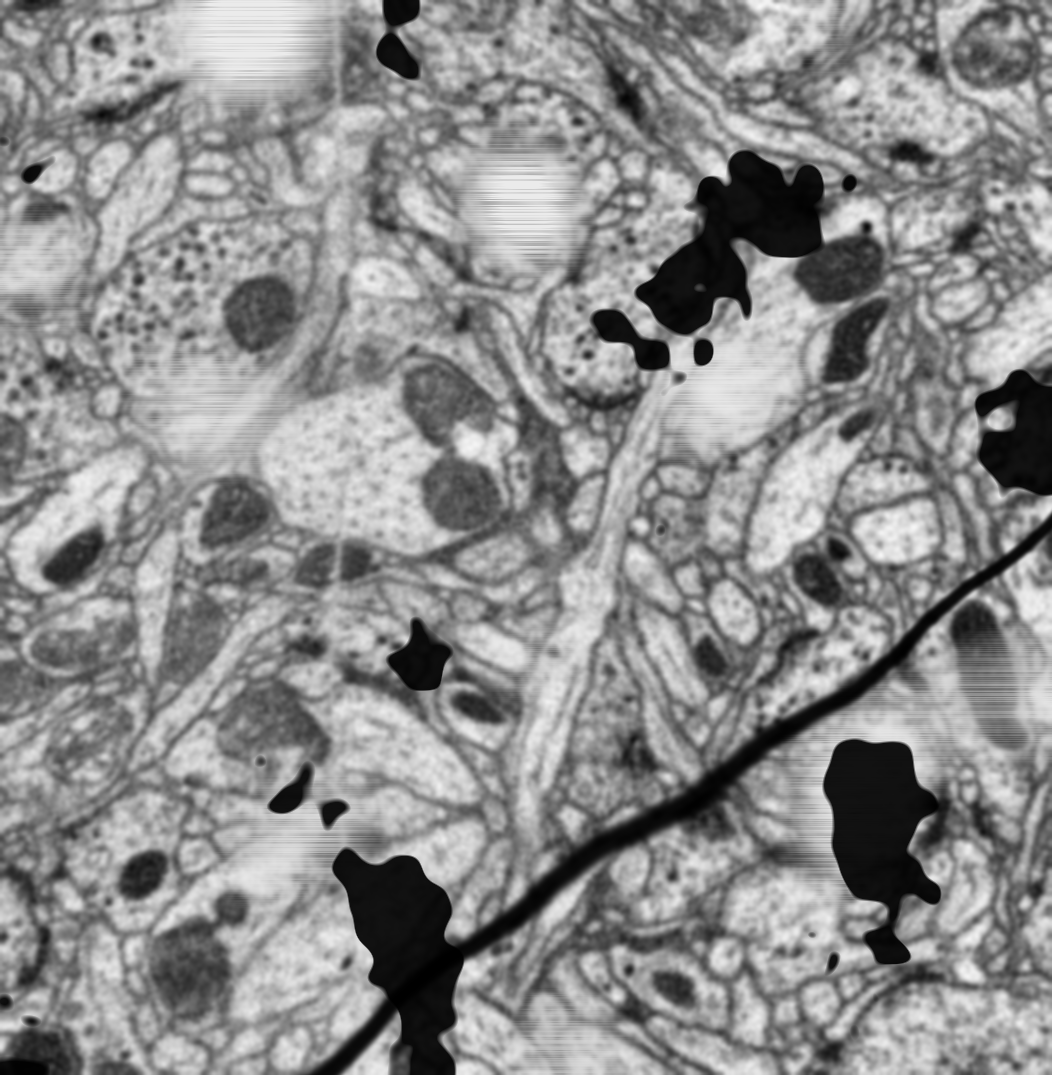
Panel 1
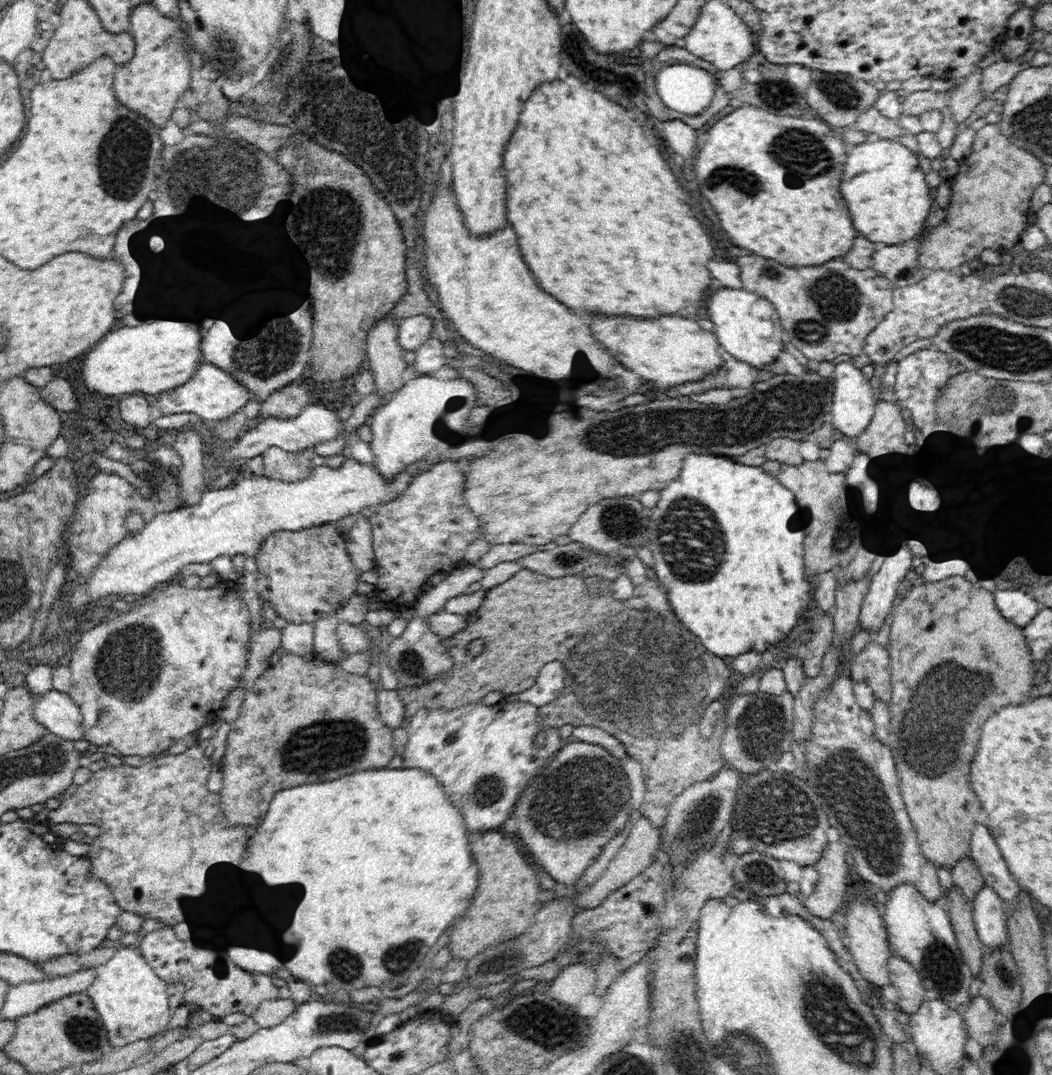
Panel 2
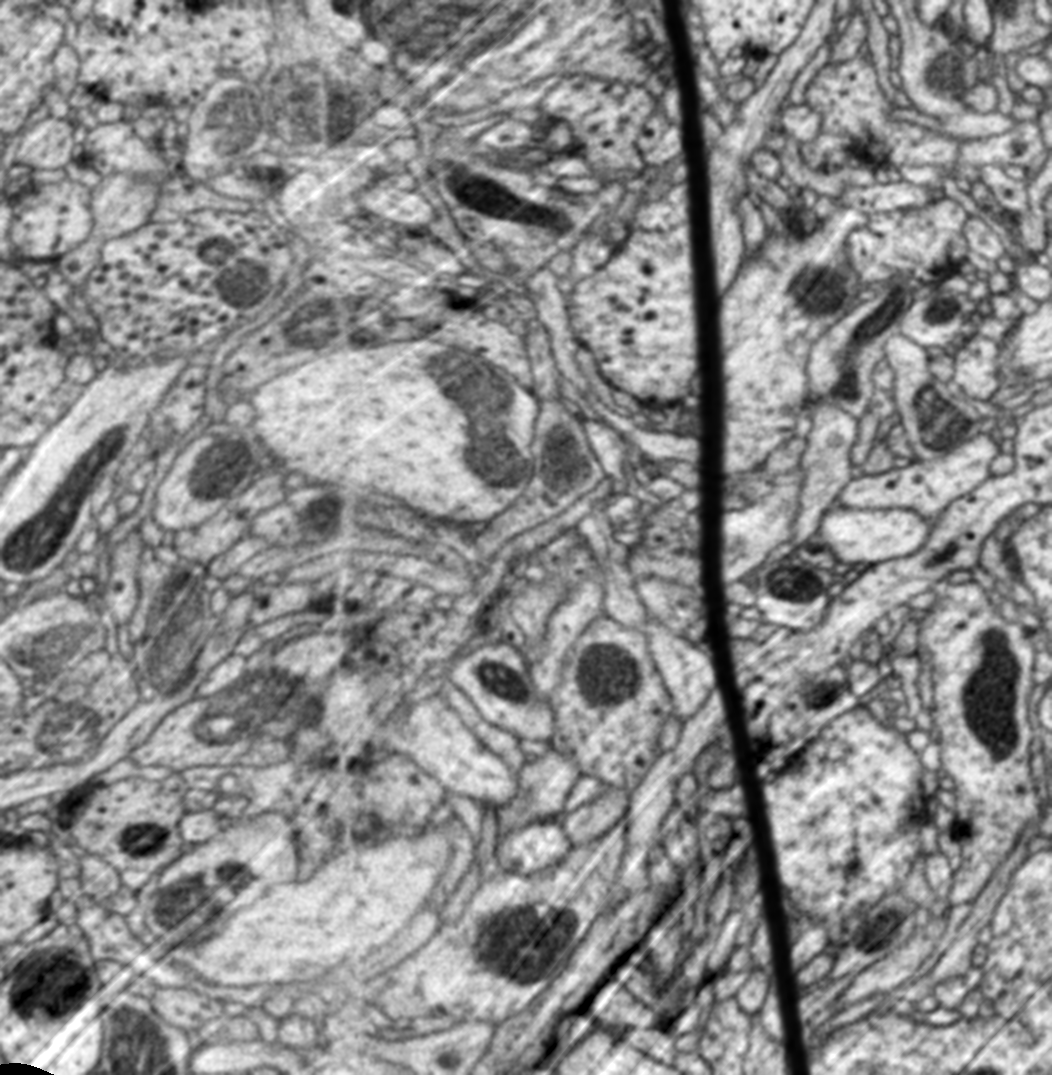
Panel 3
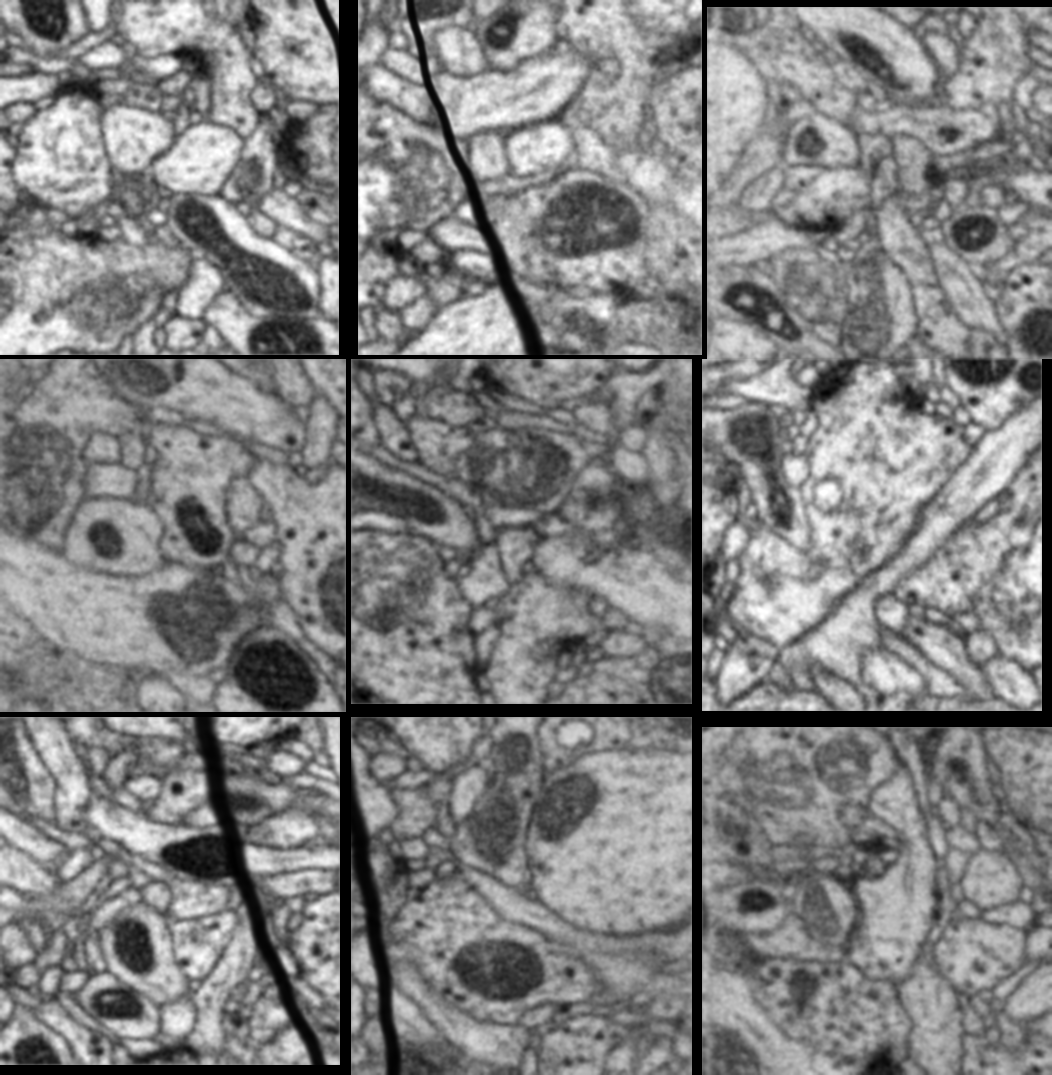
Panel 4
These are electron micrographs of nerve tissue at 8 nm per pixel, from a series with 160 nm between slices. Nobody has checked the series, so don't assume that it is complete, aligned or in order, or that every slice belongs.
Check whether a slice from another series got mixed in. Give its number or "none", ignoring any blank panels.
2

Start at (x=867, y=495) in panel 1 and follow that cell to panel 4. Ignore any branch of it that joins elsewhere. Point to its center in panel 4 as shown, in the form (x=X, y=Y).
(x=134, y=135)

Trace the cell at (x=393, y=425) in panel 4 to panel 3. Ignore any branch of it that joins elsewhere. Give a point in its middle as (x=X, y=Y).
(x=658, y=143)

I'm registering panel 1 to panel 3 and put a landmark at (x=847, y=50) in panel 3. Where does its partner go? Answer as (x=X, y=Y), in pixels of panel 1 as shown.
(x=882, y=41)

